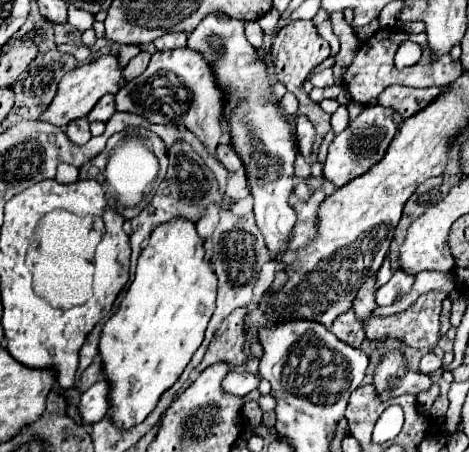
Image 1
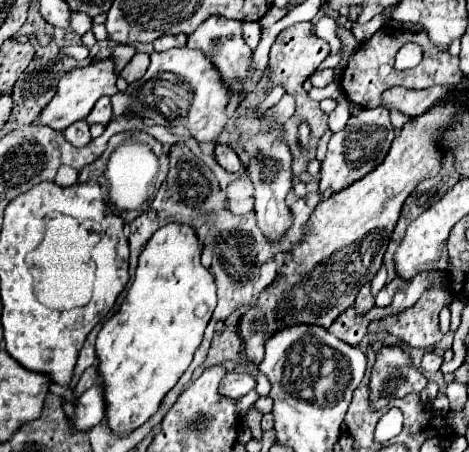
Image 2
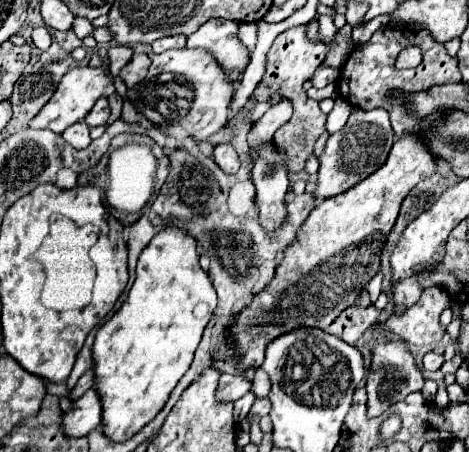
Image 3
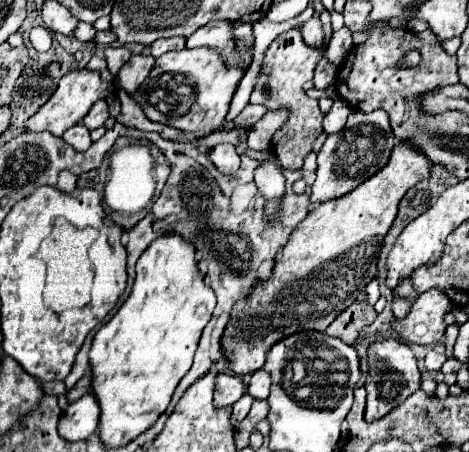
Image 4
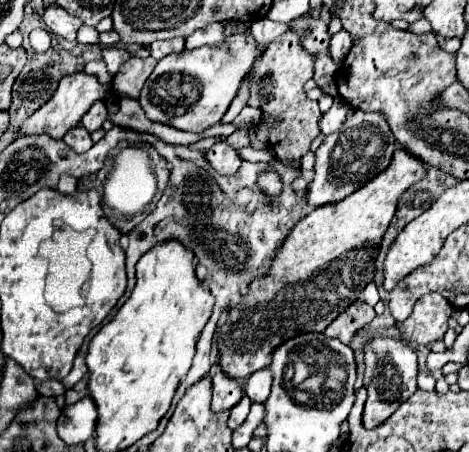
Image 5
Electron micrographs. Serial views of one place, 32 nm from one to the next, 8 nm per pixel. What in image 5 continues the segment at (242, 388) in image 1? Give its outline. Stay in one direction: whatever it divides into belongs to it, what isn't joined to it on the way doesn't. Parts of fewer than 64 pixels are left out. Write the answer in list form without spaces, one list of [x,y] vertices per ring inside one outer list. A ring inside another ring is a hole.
[[[222,372],[214,374],[212,378],[212,412],[222,412],[222,410],[230,410],[234,408],[242,398],[242,386],[228,378],[222,376]]]

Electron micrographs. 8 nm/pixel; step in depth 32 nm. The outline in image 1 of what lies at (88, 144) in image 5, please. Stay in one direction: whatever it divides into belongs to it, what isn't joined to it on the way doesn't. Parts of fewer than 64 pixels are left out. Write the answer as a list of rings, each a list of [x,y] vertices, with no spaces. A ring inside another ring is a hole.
[[[80,118],[80,120],[74,120],[72,124],[68,124],[68,126],[64,128],[64,134],[68,136],[68,140],[70,140],[72,144],[78,144],[78,146],[84,146],[84,144],[92,138],[86,118]]]

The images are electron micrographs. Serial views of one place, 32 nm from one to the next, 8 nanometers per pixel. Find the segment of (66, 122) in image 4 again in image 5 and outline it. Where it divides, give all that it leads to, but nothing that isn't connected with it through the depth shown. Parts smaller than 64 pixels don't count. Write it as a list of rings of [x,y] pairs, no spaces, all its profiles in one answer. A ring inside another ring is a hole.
[[[86,72],[64,76],[64,80],[60,80],[56,94],[44,106],[40,106],[32,116],[28,116],[22,122],[16,136],[20,138],[20,136],[30,136],[30,134],[48,134],[48,136],[60,140],[70,128],[76,128],[80,124],[82,114],[88,112],[88,108],[96,100],[102,100],[108,92],[110,92],[110,84],[100,84],[96,76],[88,76]]]

